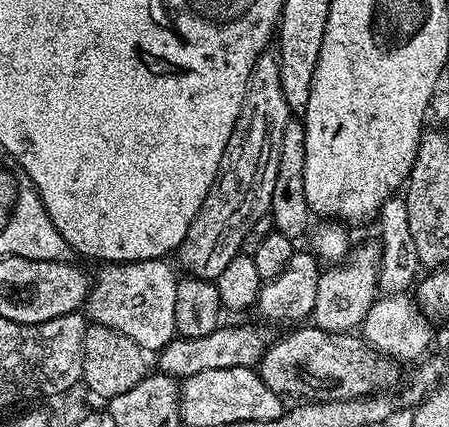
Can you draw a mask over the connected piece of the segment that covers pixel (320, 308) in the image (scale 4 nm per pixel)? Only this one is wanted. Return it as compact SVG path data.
M376 244L361 245L352 250L340 263L334 264L330 271L322 272L319 291L315 295L315 307L311 321L316 328L328 333L348 333L356 330L365 320L367 311L378 296L377 271L379 268L379 249Z

